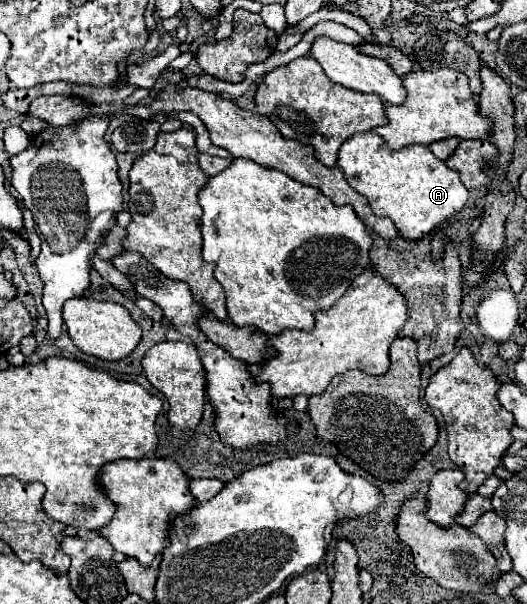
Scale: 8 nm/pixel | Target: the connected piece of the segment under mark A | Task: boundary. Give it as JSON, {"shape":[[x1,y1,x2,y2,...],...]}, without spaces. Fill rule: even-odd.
{"shape":[[373,130,351,136,339,150,337,166,341,166,345,180,351,184,351,188,355,188,359,194,363,194,369,200,371,210,377,216,391,218,399,236,405,240,421,240,423,236,433,232,441,222,445,222,449,216,457,214,467,202,467,188,459,180,459,174,447,168,443,160,435,158,427,146,415,144,403,150,391,150,383,142,383,138,379,138]]}

